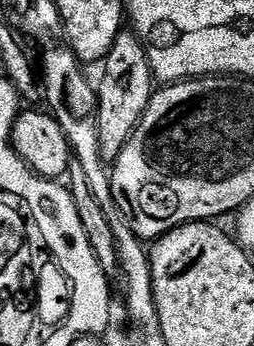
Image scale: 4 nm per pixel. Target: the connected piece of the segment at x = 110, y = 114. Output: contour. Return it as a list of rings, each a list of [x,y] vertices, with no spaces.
[[[123,29],[107,58],[101,63],[103,76],[97,79],[99,93],[99,112],[97,113],[97,141],[99,152],[108,165],[114,164],[115,159],[125,149],[129,137],[137,129],[145,109],[153,94],[153,76],[149,57],[143,48],[143,42],[135,36],[134,30]]]

